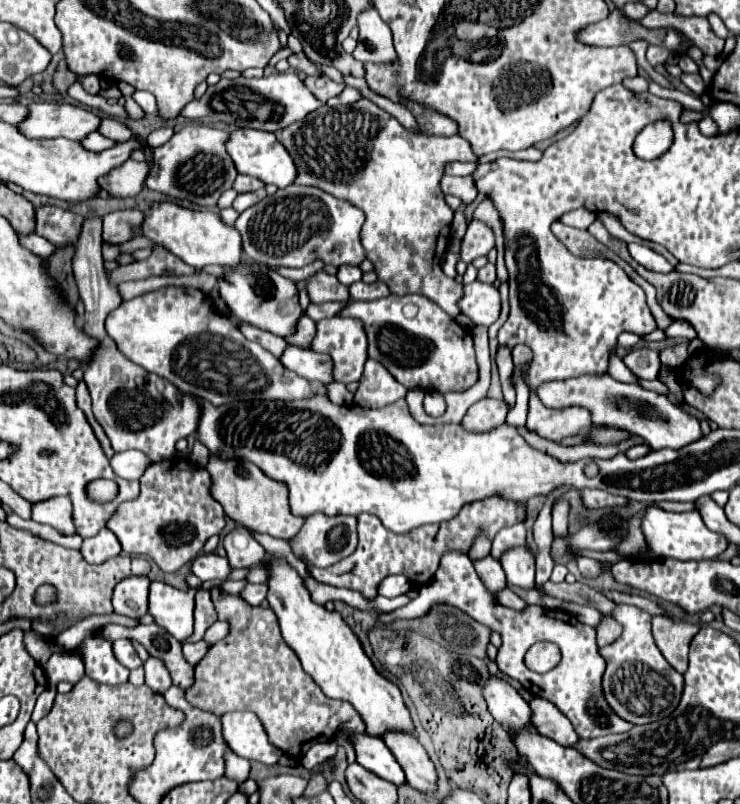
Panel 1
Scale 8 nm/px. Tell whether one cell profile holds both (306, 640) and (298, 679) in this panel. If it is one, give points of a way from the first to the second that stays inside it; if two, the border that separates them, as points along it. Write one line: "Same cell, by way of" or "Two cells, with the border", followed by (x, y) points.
Two cells, with the border (266, 605), (276, 613), (284, 640), (294, 650), (302, 663), (302, 668), (320, 686), (322, 692), (326, 696), (333, 697), (333, 699), (348, 702)

